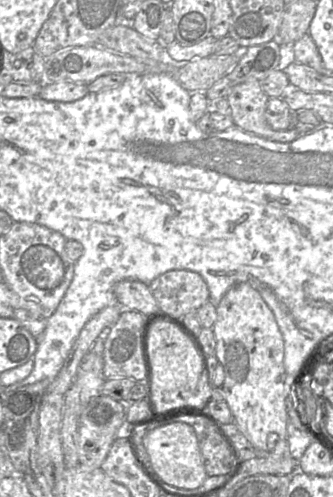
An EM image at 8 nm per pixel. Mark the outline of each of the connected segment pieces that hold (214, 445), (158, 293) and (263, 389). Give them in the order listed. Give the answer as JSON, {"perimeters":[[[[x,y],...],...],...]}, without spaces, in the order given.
{"perimeters":[[[[180,415],[160,422],[172,421],[189,424],[195,430],[207,476],[232,473],[233,462],[228,447],[208,420],[195,415]]],[[[170,270],[149,283],[159,310],[183,318],[209,301],[203,277],[191,270]]],[[[241,282],[231,286],[216,307],[216,312],[217,319],[212,327],[216,339],[215,355],[224,369],[225,379],[222,385],[222,389],[224,391],[224,399],[233,415],[234,423],[237,425],[240,432],[247,438],[247,440],[259,451],[260,455],[282,456],[283,453],[287,450],[288,413],[286,410],[285,398],[286,372],[284,368],[284,340],[278,324],[275,320],[274,314],[262,298],[259,291],[248,282]]]]}

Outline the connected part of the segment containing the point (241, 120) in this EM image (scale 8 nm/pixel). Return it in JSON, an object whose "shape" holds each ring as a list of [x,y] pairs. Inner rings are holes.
{"shape":[[[259,81],[234,86],[226,99],[231,108],[234,126],[244,131],[280,143],[290,143],[306,135],[296,130],[273,130],[268,125],[265,111],[269,97]]]}

